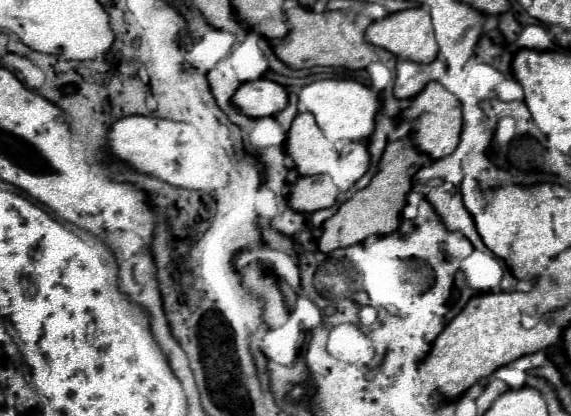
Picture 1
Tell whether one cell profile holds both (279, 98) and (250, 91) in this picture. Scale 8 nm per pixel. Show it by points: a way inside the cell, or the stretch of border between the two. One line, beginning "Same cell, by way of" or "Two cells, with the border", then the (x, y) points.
Same cell, by way of (251, 94)

